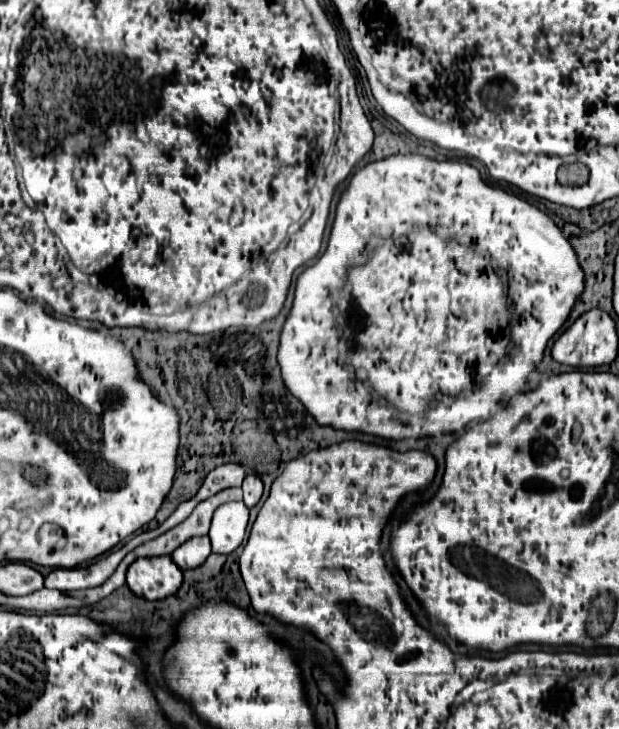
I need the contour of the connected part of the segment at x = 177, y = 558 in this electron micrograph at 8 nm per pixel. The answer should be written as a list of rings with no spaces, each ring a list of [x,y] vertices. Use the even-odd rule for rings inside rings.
[[[207,536],[201,538],[193,538],[185,544],[181,544],[173,554],[171,560],[181,568],[181,570],[189,570],[189,568],[199,568],[211,554],[211,544]]]

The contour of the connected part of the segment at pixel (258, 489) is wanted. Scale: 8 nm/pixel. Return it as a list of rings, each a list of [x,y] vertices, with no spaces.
[[[247,474],[243,482],[243,492],[245,492],[245,500],[243,500],[245,506],[253,508],[263,496],[263,482],[255,474]]]

